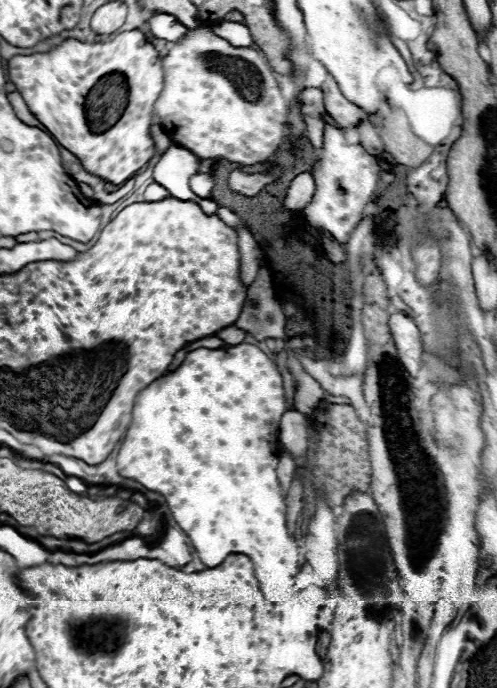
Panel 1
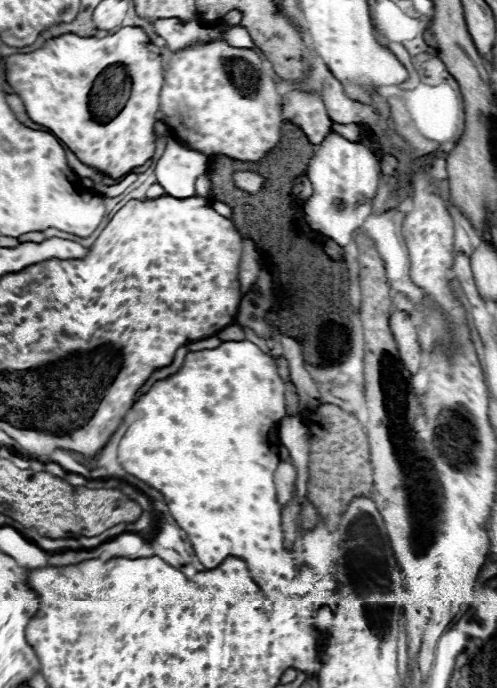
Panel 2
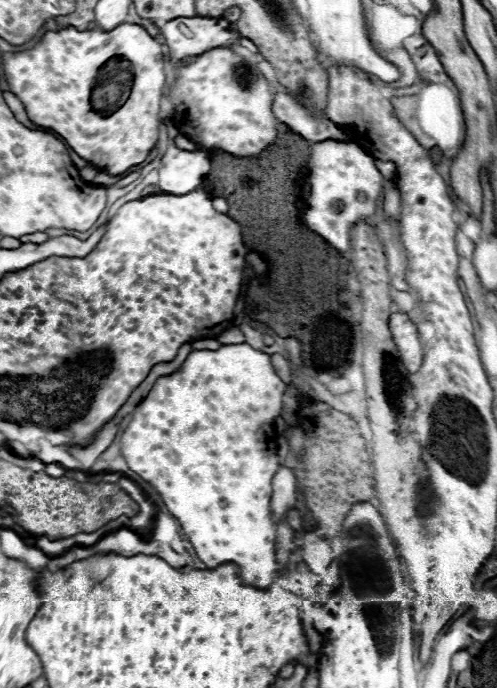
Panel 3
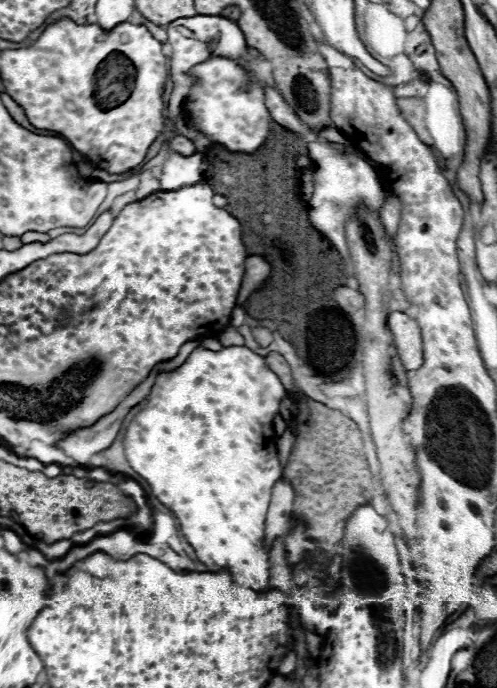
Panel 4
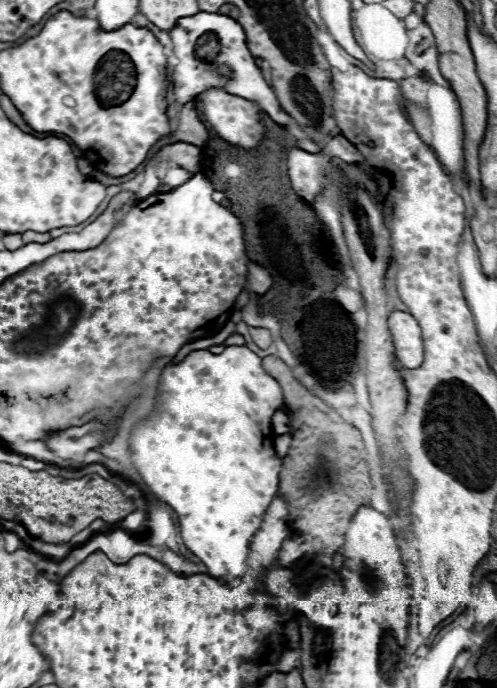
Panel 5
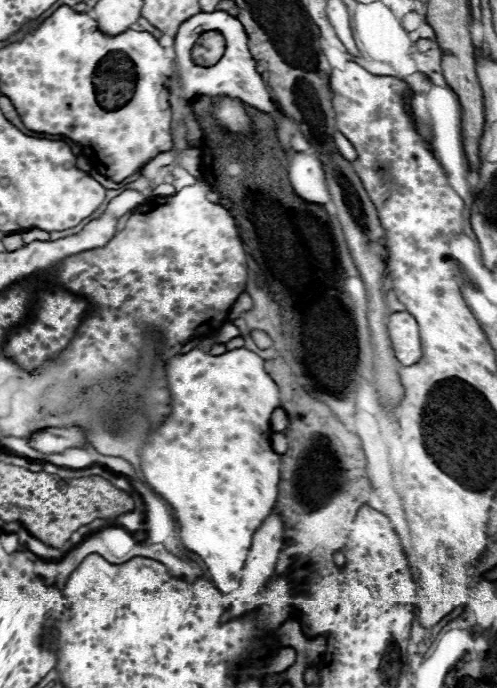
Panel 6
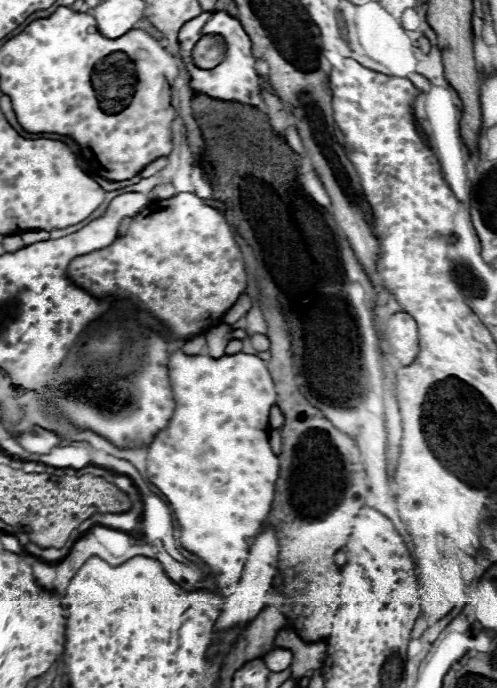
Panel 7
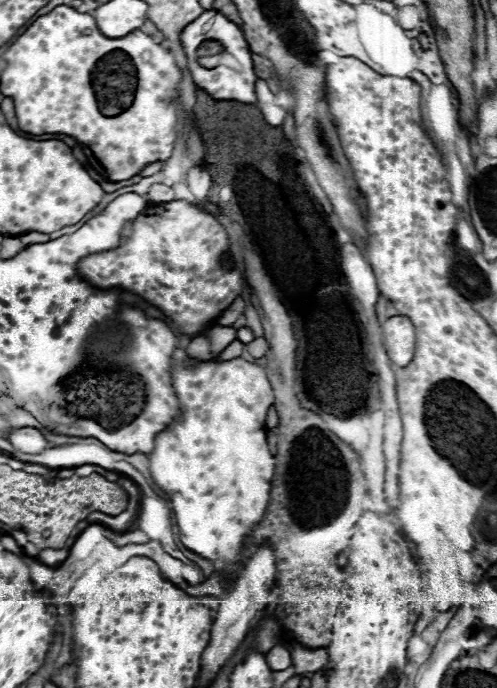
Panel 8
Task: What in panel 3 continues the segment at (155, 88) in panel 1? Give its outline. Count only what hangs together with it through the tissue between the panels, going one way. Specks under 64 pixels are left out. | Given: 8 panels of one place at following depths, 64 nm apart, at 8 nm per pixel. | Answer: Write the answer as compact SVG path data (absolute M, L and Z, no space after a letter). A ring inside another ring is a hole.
M120 24L110 32L102 32L98 28L76 30L74 26L54 32L50 30L34 48L24 52L6 52L2 68L10 92L20 98L28 118L36 126L58 132L78 156L92 166L106 168L112 176L144 162L158 140L160 100L166 80L162 46L138 24ZM106 60L124 62L126 72L134 70L134 88L126 104L116 110L116 114L100 118L100 113L92 109L91 94L98 70Z

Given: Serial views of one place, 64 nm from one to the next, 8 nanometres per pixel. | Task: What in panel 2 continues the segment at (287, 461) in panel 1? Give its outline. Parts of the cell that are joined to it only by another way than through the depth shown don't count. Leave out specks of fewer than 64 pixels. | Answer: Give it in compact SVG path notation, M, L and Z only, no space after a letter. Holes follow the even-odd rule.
M280 462L274 472L274 484L276 484L276 500L280 506L286 506L296 492L296 468L288 462Z

